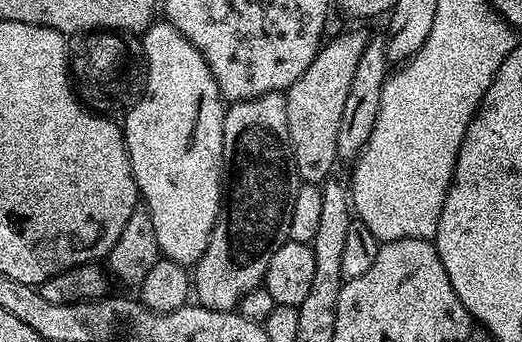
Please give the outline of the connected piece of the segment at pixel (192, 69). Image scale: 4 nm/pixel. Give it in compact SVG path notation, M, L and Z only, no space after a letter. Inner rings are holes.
M154 21L145 28L140 39L141 47L145 50L143 67L144 70L145 67L149 70L149 76L145 79L145 92L141 99L139 95L124 116L125 148L144 210L149 212L151 225L155 225L158 252L176 263L196 265L211 241L213 226L216 225L217 215L221 211L221 162L225 148L223 133L226 104L207 61L196 45L187 41L183 33L179 33L179 29L175 29L167 21Z

